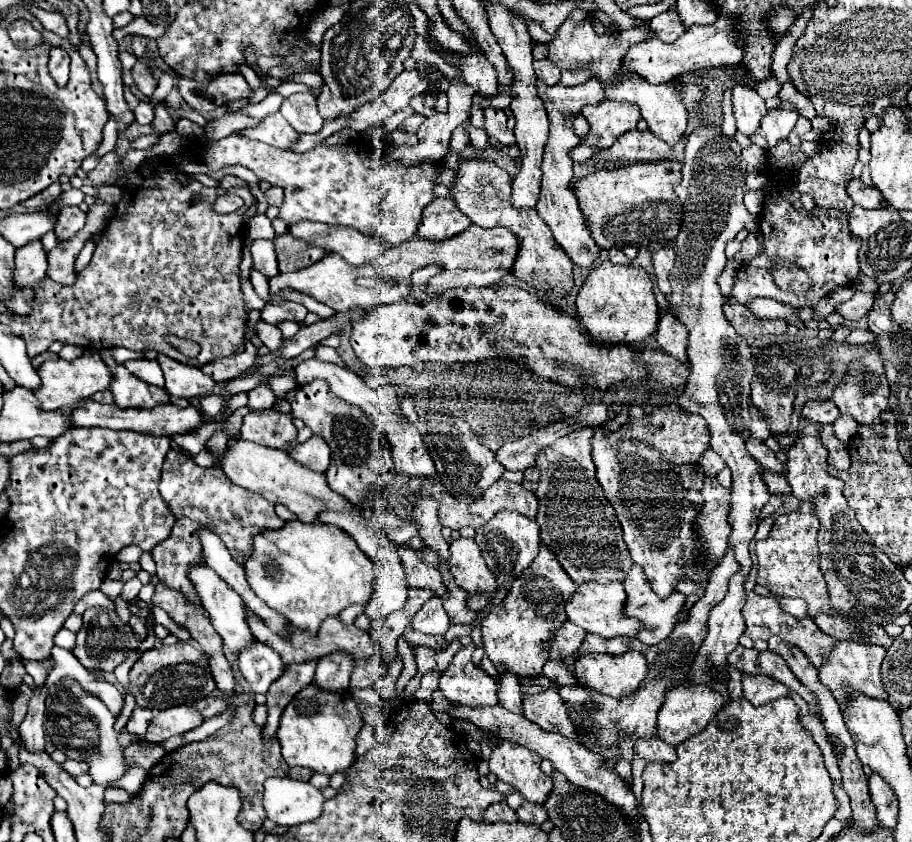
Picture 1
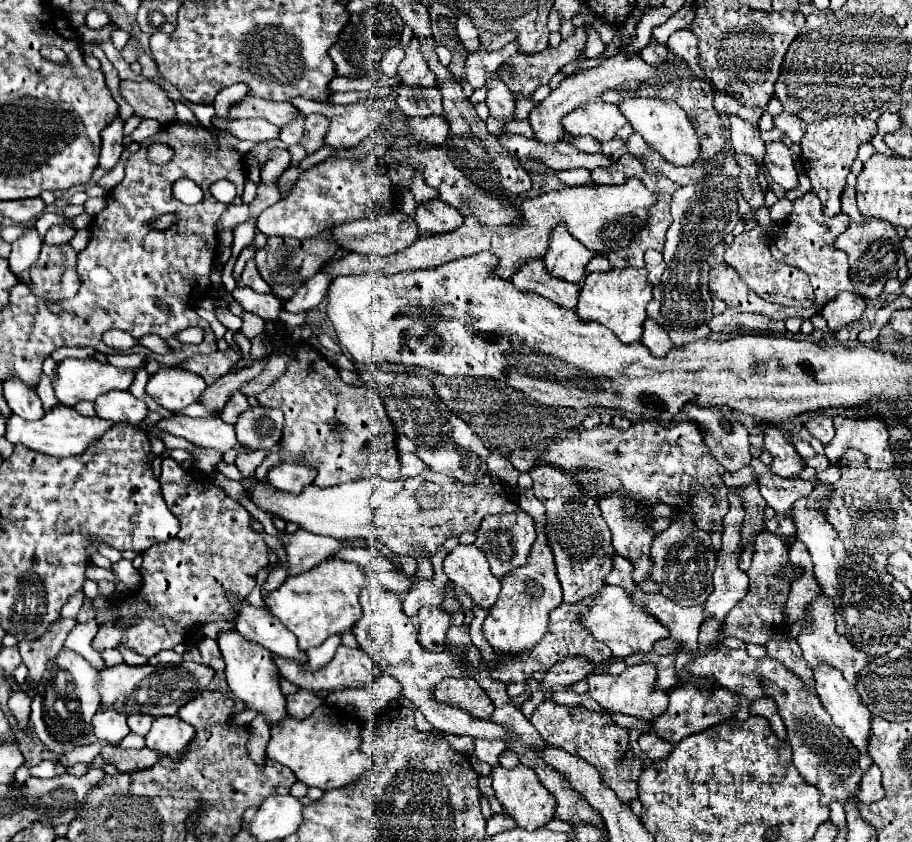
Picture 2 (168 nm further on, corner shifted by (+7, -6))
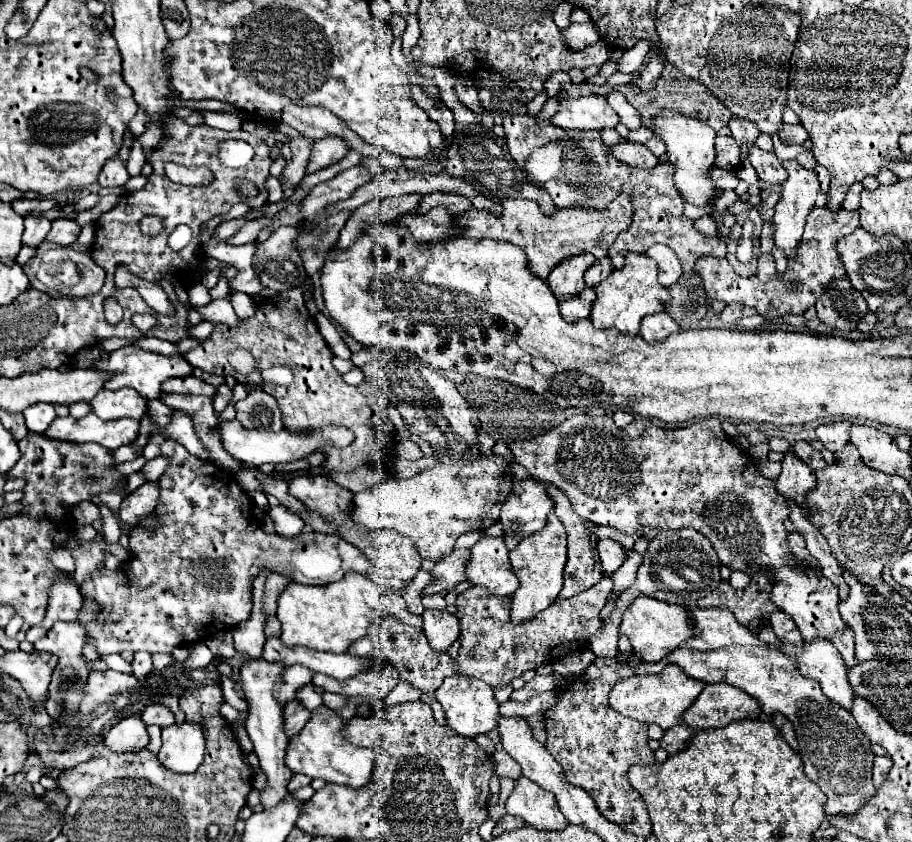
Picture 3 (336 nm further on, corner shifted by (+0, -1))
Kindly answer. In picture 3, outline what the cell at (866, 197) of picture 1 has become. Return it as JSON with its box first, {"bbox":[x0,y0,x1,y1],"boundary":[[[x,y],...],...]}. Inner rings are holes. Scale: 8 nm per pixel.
{"bbox":[842,182,864,210],"boundary":[[[860,182],[852,184],[850,190],[848,190],[848,194],[846,194],[846,198],[844,198],[844,202],[842,202],[842,208],[844,210],[858,210],[858,206],[860,206],[860,192],[862,190],[864,188],[862,188]]]}

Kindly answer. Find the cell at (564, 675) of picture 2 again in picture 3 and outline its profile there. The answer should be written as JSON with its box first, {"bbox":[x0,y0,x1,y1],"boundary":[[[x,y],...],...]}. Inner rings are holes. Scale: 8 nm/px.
{"bbox":[510,674,556,702],"boundary":[[[550,674],[550,676],[536,676],[534,680],[526,682],[526,684],[524,684],[524,688],[514,690],[514,692],[510,694],[510,700],[516,700],[516,702],[526,702],[526,700],[530,700],[532,696],[542,694],[544,690],[552,690],[554,686],[556,686],[554,674]]]}

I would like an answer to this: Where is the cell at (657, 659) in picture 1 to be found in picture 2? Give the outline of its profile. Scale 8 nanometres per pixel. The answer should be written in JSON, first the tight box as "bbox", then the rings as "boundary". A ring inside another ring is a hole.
{"bbox":[627,653,677,691],"boundary":[[[637,653],[633,655],[631,659],[627,659],[627,663],[641,663],[641,661],[649,661],[657,667],[657,683],[655,683],[655,689],[659,691],[669,691],[671,687],[675,687],[677,683],[677,673],[675,673],[675,655],[643,655],[643,653]]]}

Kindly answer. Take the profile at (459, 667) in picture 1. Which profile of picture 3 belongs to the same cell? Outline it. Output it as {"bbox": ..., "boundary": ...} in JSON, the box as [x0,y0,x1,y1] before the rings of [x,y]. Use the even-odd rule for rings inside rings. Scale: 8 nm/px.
{"bbox":[434,674,498,738],"boundary":[[[464,674],[448,676],[442,686],[436,690],[434,698],[440,702],[444,710],[444,722],[448,728],[452,728],[454,734],[464,738],[474,738],[478,734],[486,734],[496,728],[496,716],[498,716],[498,702],[494,700],[494,692],[486,682],[480,682],[476,678],[468,678]]]}

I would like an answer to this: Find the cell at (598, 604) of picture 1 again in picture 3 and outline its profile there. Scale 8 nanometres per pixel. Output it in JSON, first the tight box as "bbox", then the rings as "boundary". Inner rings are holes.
{"bbox":[620,596,694,662],"boundary":[[[638,596],[630,608],[624,612],[624,620],[620,626],[620,632],[626,634],[638,654],[644,662],[660,662],[670,652],[674,652],[680,644],[694,638],[694,622],[690,618],[690,610],[678,604],[666,604],[654,598]]]}

